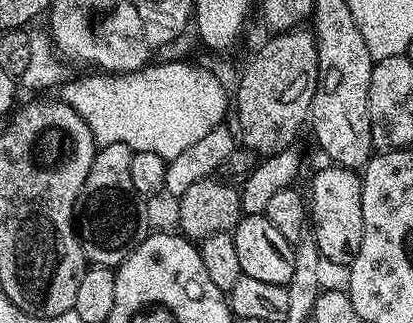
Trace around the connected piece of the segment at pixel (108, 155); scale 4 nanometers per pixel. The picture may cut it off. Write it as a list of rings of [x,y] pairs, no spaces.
[[[122,143],[101,147],[95,161],[91,161],[83,189],[79,189],[75,212],[77,240],[90,264],[120,267],[121,262],[151,233],[149,219],[141,208],[142,196],[138,195],[131,181],[132,156],[130,147]]]

